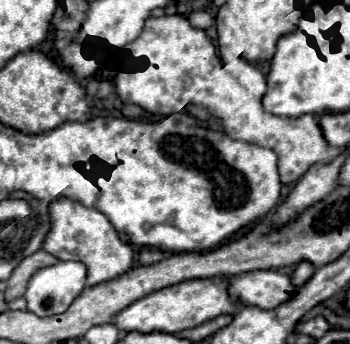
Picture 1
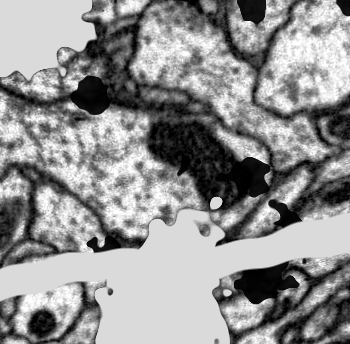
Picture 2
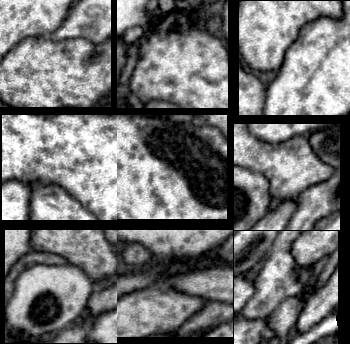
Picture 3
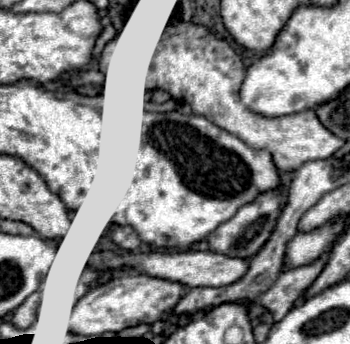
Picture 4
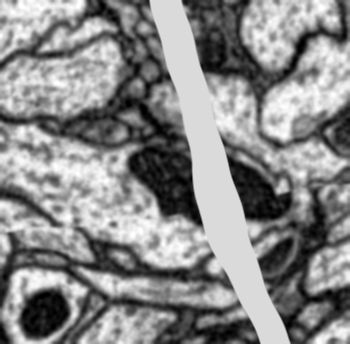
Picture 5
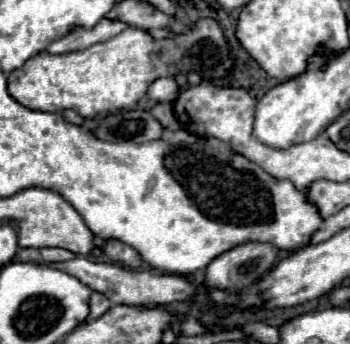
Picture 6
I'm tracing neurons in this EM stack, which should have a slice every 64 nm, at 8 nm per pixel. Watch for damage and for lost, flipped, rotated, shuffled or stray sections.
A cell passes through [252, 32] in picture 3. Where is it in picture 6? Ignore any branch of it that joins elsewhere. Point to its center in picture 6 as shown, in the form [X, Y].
[290, 20]

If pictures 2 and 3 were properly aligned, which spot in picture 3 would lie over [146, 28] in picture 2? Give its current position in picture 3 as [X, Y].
[142, 42]

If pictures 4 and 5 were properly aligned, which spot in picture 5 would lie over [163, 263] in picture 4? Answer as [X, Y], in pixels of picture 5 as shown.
[165, 287]

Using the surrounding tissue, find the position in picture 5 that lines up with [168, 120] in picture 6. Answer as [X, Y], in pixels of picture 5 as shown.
[143, 125]

